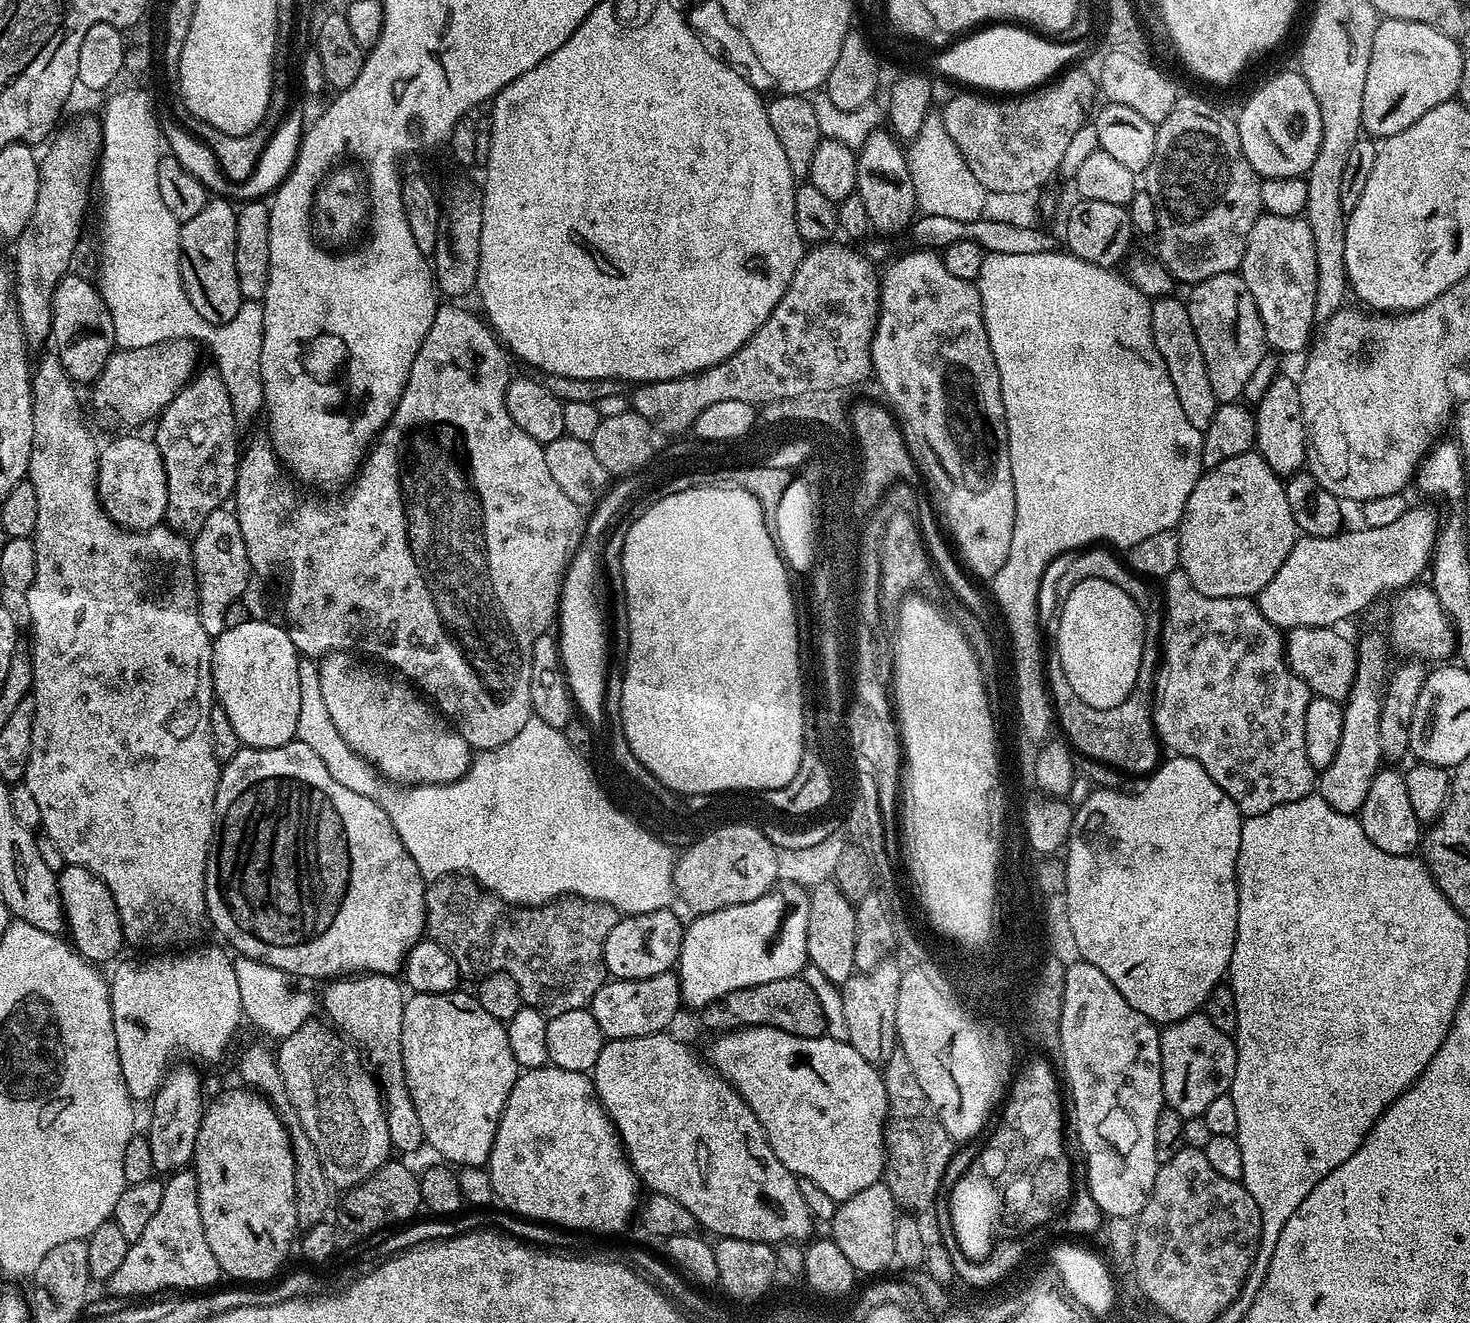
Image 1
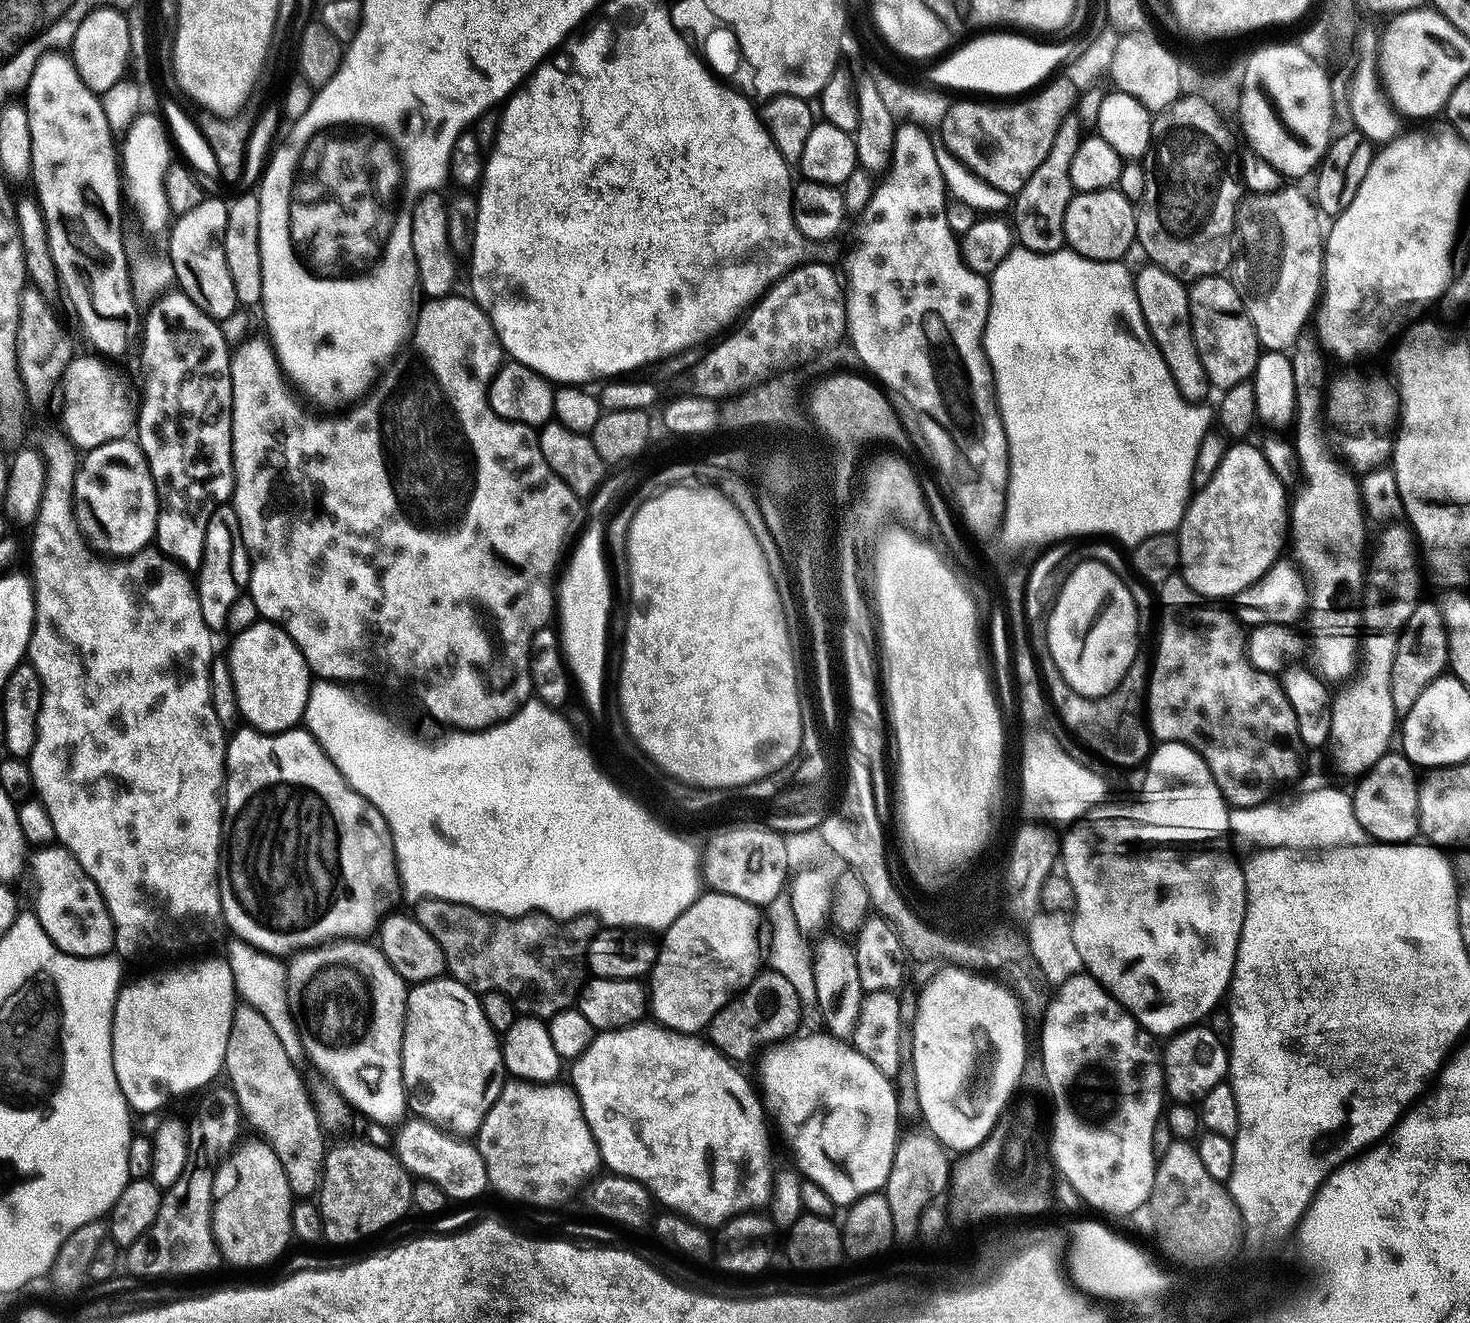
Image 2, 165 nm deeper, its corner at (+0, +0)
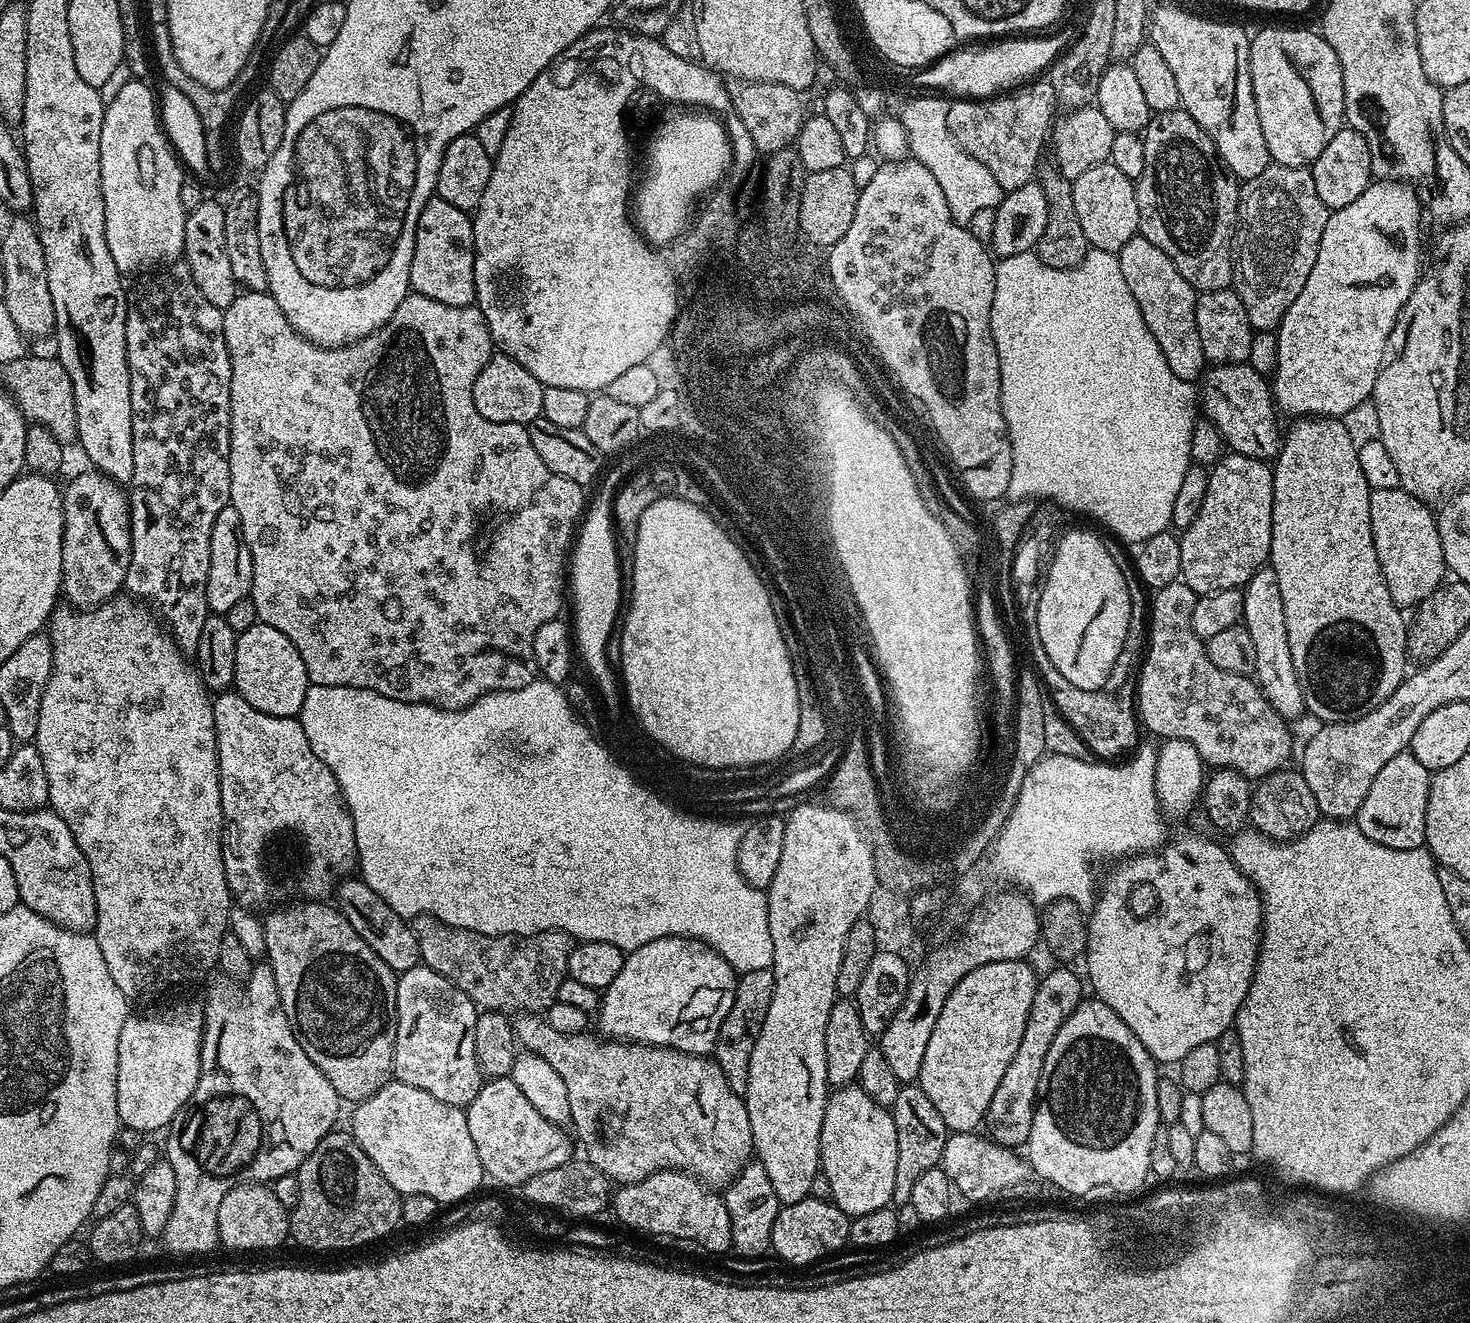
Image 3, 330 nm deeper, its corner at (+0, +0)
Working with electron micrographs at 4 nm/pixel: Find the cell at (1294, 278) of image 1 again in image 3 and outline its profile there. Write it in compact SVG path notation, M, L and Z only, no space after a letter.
M1272 164L1258 178L1241 183L1234 291L1242 298L1253 329L1279 329L1286 310L1302 294L1302 286L1306 286L1306 278L1314 270L1329 215L1329 208L1314 190L1314 178L1308 168Z

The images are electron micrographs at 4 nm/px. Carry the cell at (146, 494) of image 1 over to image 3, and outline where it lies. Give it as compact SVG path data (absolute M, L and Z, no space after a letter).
M95 470L87 471L62 488L62 596L76 610L99 608L121 591L132 553L130 500L125 489Z

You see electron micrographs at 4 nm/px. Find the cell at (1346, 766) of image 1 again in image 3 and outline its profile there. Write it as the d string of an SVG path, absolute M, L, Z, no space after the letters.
M1401 487L1390 490L1374 488L1370 494L1370 526L1382 578L1392 601L1404 610L1408 610L1411 604L1422 605L1445 583L1442 538L1438 534L1433 509L1428 508L1431 507L1425 501Z

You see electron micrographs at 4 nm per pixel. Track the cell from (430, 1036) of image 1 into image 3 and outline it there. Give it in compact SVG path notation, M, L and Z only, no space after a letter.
M417 966L396 977L396 1045L392 1059L392 1076L406 1086L426 1090L430 1098L464 1108L478 1094L482 1073L474 1054L474 1026L478 1009L475 1002L433 968Z

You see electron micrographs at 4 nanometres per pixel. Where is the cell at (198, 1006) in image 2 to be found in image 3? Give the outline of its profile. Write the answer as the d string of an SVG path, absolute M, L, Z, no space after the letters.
M172 1008L157 1016L129 1015L118 1040L116 1101L120 1123L136 1132L167 1129L190 1098L200 1077L204 1014L197 1008Z

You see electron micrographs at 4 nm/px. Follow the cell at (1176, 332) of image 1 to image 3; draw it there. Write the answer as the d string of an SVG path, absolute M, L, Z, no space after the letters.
M1137 234L1122 246L1119 252L1122 278L1126 278L1126 286L1134 294L1134 302L1138 302L1138 310L1142 310L1142 318L1154 334L1154 342L1158 342L1158 350L1166 358L1170 370L1178 374L1178 378L1199 381L1206 371L1206 361L1202 350L1202 338L1198 338L1198 322L1196 321L1197 291L1178 274L1178 266L1154 242Z

